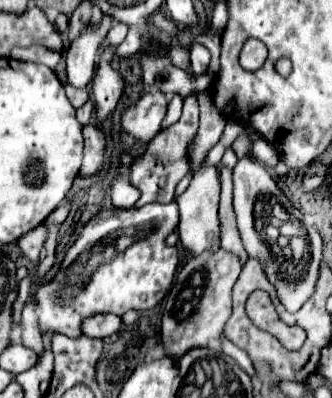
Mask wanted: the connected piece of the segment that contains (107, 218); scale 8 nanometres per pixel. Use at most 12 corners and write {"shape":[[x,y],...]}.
{"shape":[[178,204],[92,216],[50,282],[42,334],[150,310],[178,250]]}

